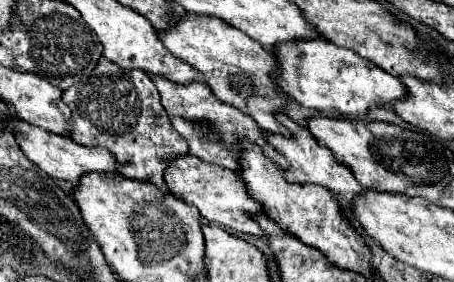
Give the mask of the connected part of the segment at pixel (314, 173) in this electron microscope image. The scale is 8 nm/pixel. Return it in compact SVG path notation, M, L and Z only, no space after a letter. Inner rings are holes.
M274 113L274 117L276 117L278 123L282 123L292 133L292 137L284 137L284 135L278 135L278 133L264 133L268 145L272 145L278 153L282 153L288 161L288 169L284 169L284 179L288 183L316 183L316 185L322 185L322 187L334 191L334 193L340 193L346 199L352 199L354 195L362 193L362 185L358 185L358 181L350 173L350 169L346 169L342 163L338 163L328 149L320 147L314 141L314 137L308 133L306 127L294 123L284 113Z

